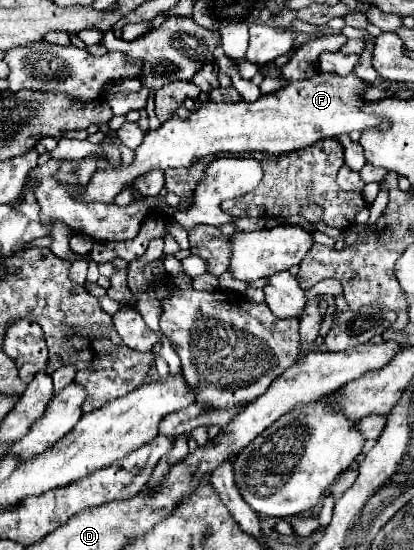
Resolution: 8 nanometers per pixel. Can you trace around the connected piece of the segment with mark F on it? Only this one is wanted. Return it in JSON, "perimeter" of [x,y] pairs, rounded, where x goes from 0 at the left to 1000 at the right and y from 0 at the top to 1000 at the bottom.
{"perimeter":[[[758,135],[734,145],[696,149],[681,164],[662,171],[638,171],[618,185],[498,185],[459,215],[411,215],[382,236],[357,240],[343,265],[329,273],[329,291],[314,302],[295,295],[271,302],[261,291],[242,287],[237,309],[217,327],[217,338],[208,338],[208,353],[198,353],[198,360],[271,367],[275,356],[290,345],[309,342],[333,316],[348,316],[372,305],[454,305],[502,280],[686,280],[754,265],[768,255],[845,244],[850,236],[874,240],[884,233],[918,233],[923,240],[932,240],[932,218],[874,200],[884,189],[874,171],[889,156],[894,153],[865,142],[860,135]]]}

